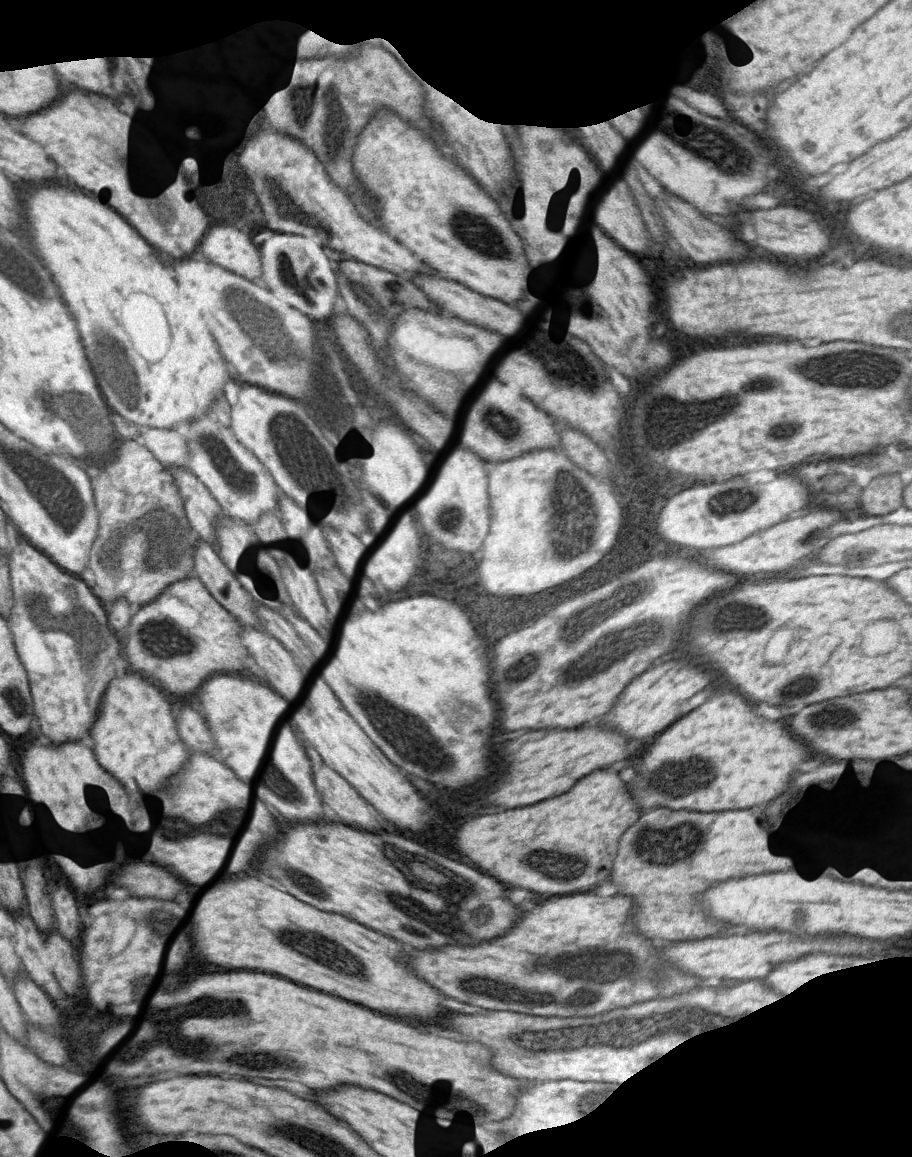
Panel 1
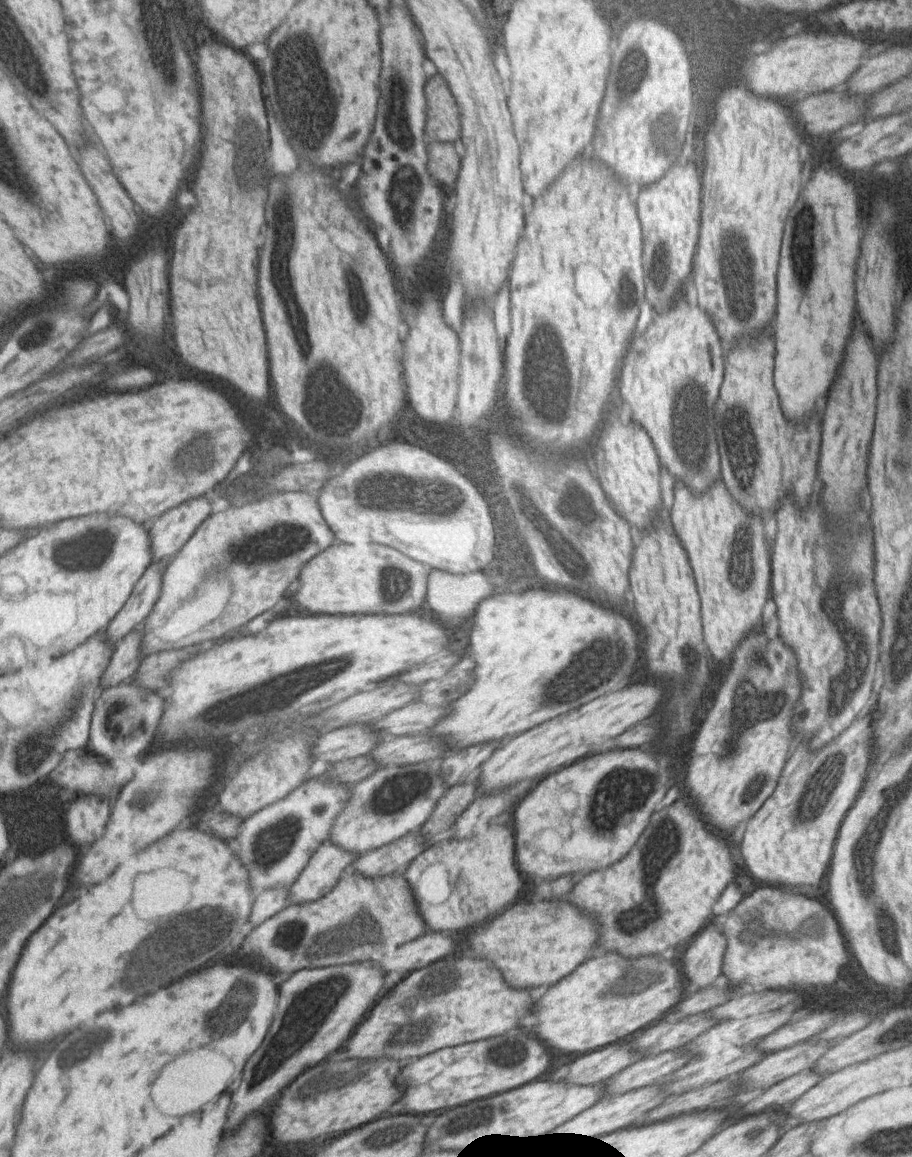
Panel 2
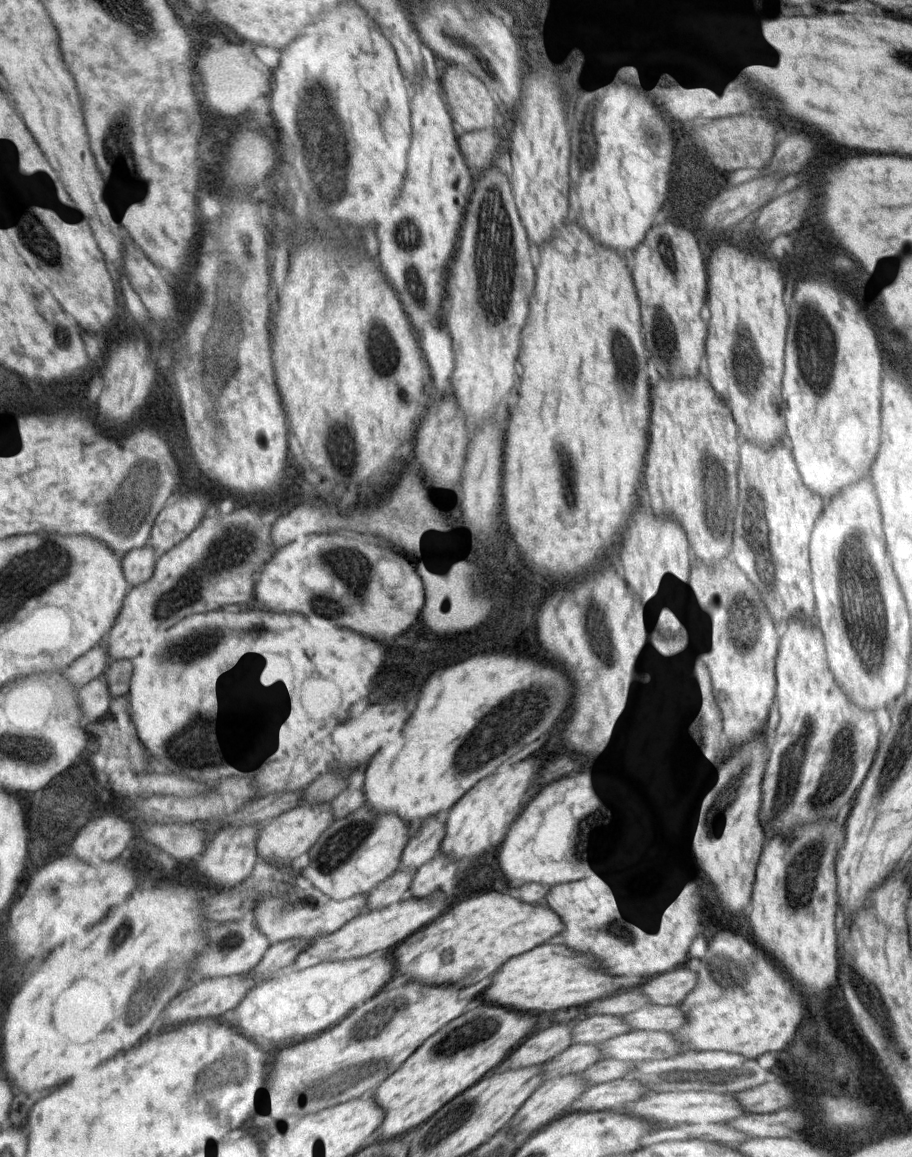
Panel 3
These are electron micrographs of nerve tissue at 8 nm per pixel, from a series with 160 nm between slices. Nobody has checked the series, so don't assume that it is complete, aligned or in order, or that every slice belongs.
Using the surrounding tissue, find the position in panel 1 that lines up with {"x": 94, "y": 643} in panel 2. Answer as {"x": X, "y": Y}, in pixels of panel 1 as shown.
{"x": 361, "y": 235}

